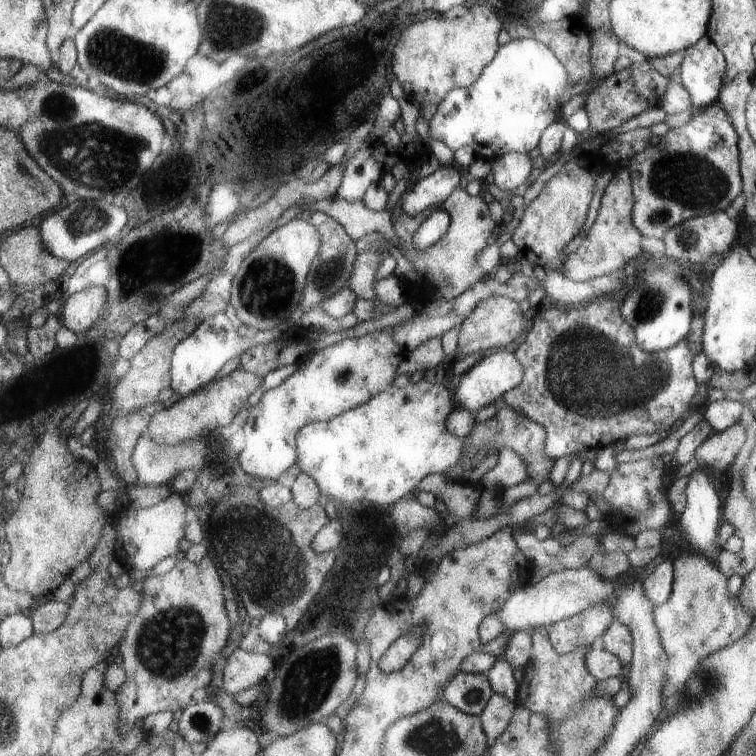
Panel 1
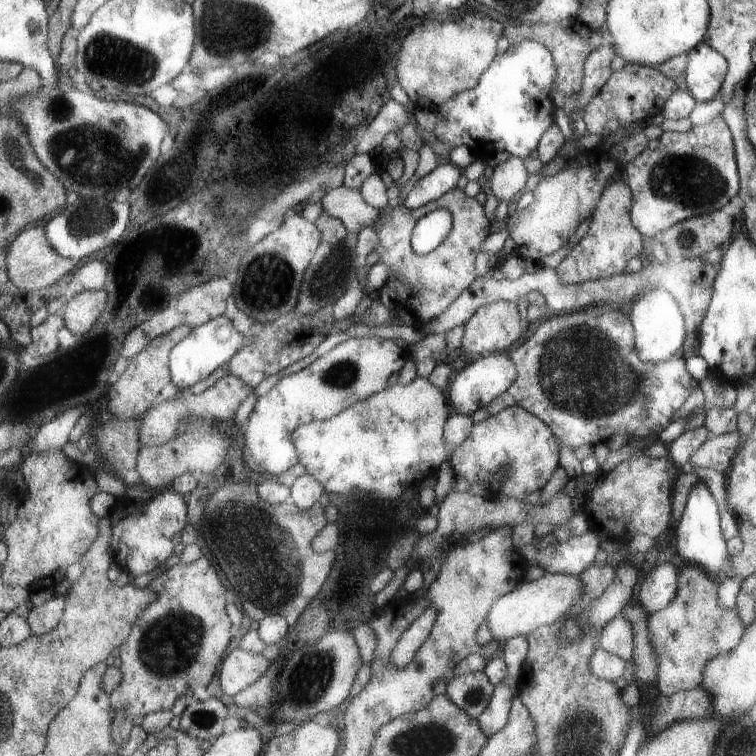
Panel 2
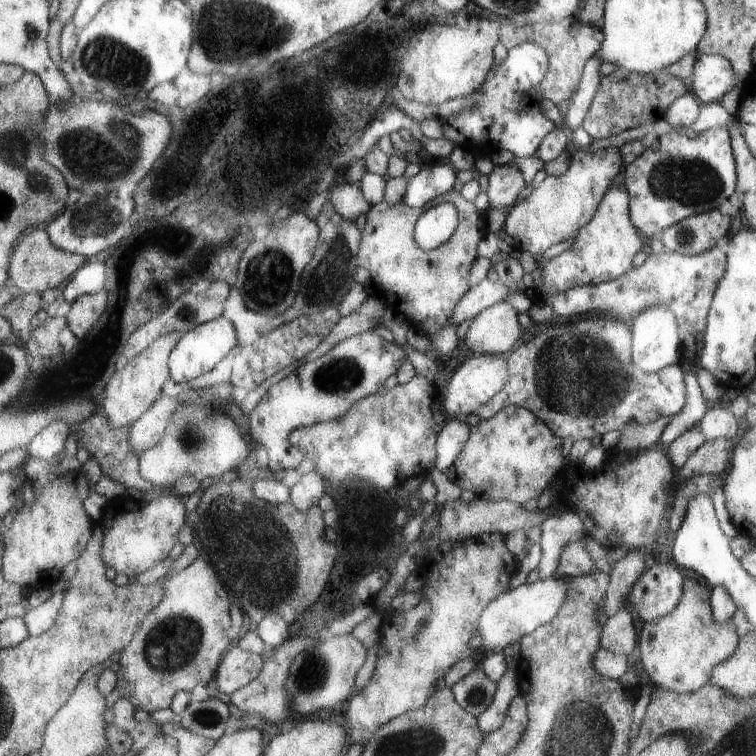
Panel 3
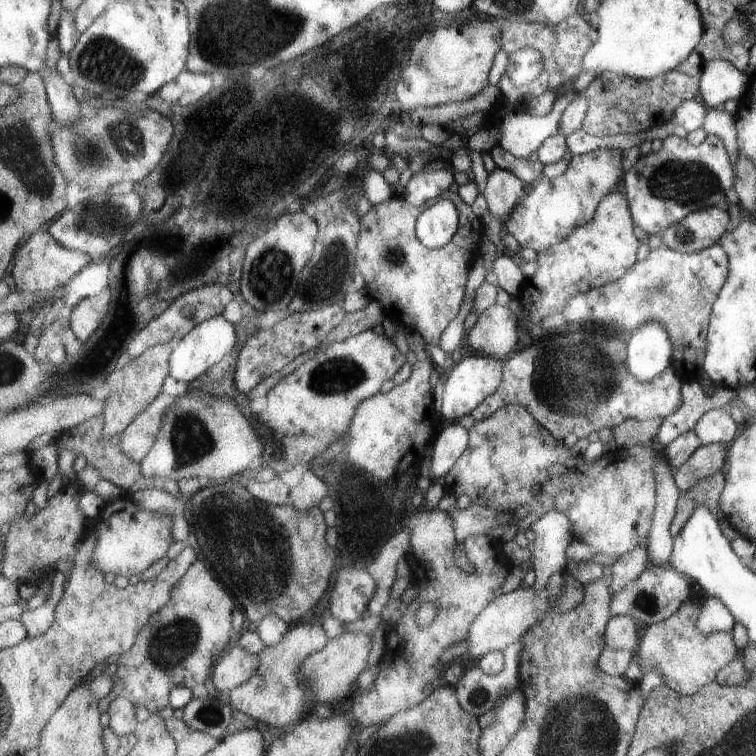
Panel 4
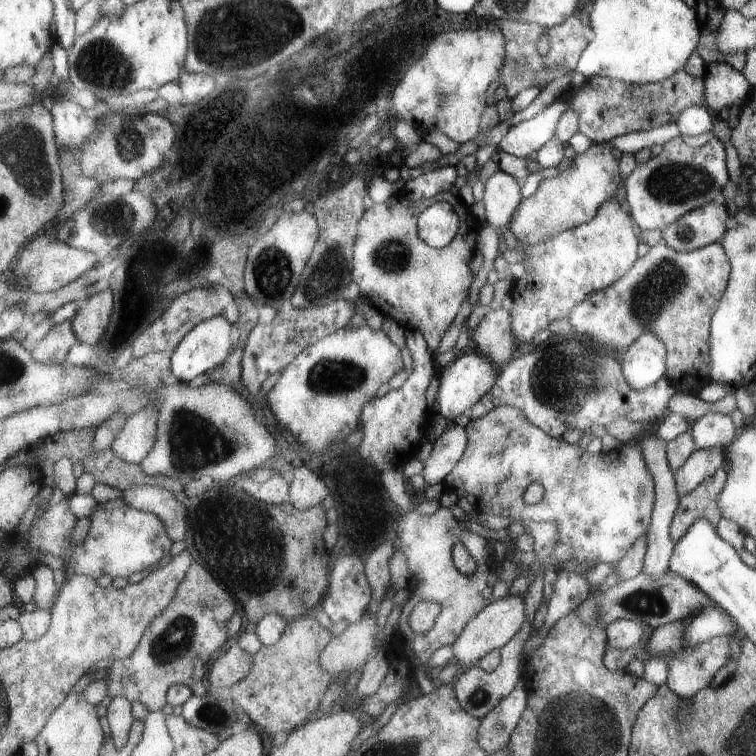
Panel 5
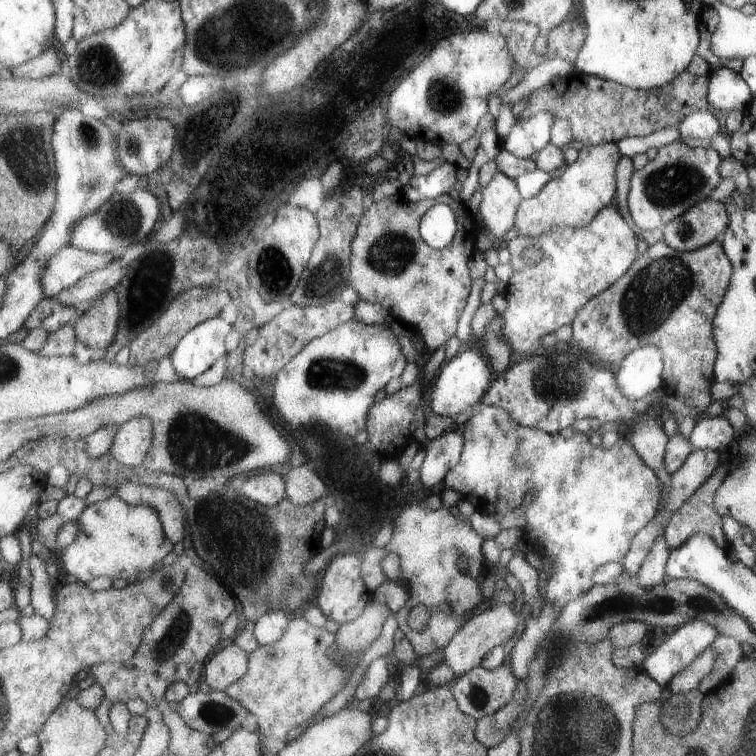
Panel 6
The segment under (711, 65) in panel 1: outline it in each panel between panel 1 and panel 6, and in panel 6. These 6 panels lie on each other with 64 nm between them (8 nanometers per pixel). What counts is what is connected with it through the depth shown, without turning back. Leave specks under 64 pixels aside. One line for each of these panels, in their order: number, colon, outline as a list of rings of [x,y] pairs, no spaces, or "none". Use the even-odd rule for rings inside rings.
2: [[[703,44],[689,50],[687,54],[689,64],[685,70],[683,88],[689,90],[697,104],[705,104],[713,100],[721,90],[727,74],[727,60],[719,52]]]
3: [[[697,54],[695,72],[689,84],[691,84],[691,94],[699,98],[699,104],[711,104],[711,102],[721,102],[721,98],[729,90],[741,90],[745,86],[745,80],[741,80],[735,74],[729,60],[721,56]]]
4: [[[725,60],[703,62],[699,78],[699,100],[707,110],[721,108],[727,100],[739,100],[745,92],[749,78],[745,72],[739,72]]]
5: [[[709,64],[703,82],[703,106],[713,116],[723,116],[731,106],[741,106],[751,92],[749,82],[729,64]]]
6: [[[719,68],[719,70],[711,70],[709,78],[709,86],[707,86],[707,100],[711,110],[717,116],[725,116],[731,110],[737,112],[751,112],[751,94],[749,94],[749,86],[743,82],[743,78],[739,76],[739,72],[733,72],[729,68]]]

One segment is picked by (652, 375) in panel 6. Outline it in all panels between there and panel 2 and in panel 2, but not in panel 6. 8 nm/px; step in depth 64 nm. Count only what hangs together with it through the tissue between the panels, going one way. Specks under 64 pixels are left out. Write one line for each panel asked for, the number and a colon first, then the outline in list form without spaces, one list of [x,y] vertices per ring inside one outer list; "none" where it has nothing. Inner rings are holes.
2: [[[649,292],[645,294],[639,302],[631,304],[627,310],[627,318],[629,322],[633,322],[633,348],[639,356],[639,360],[643,364],[663,364],[669,362],[669,358],[673,358],[677,352],[681,352],[685,336],[687,336],[687,328],[685,328],[685,316],[679,310],[679,304],[675,302],[675,298],[671,298],[665,292]]]
3: [[[649,308],[629,324],[631,326],[631,364],[643,374],[657,374],[657,370],[677,364],[681,358],[681,334],[677,330],[675,314],[665,308]]]
4: [[[645,322],[627,340],[625,370],[637,382],[651,382],[671,366],[673,344],[657,322]]]
5: [[[643,334],[633,346],[619,358],[621,376],[633,392],[641,392],[665,374],[667,348],[653,334]]]

